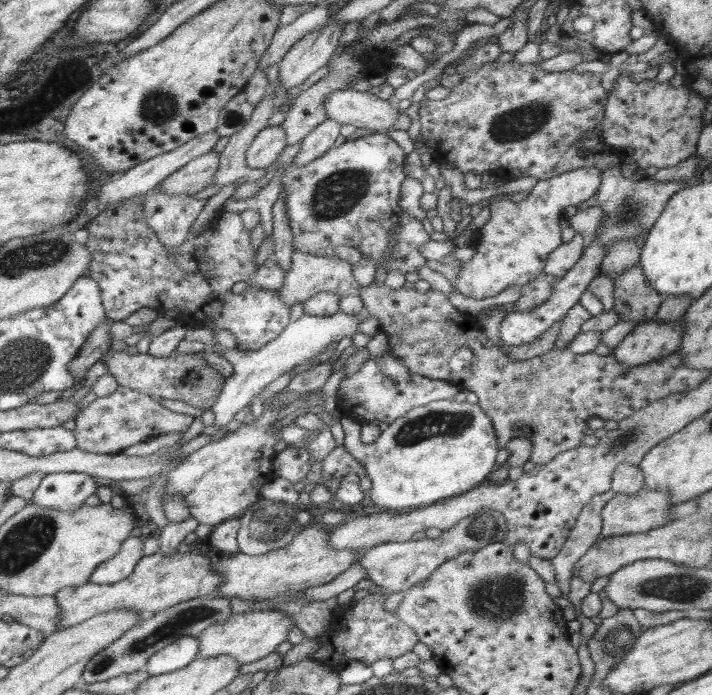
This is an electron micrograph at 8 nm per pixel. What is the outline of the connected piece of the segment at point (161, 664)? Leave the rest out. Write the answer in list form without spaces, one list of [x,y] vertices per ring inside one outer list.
[[[184,636],[152,655],[145,664],[145,671],[152,676],[171,673],[188,666],[199,656],[198,640]]]

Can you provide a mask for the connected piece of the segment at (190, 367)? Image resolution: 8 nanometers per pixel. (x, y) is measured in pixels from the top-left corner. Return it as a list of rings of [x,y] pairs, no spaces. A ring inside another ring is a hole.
[[[110,348],[104,352],[103,363],[106,364],[108,372],[114,376],[120,386],[139,390],[153,398],[181,400],[183,403],[194,406],[194,408],[207,410],[219,397],[219,392],[226,378],[208,365],[201,353],[176,353],[166,358],[156,358],[145,350],[138,354],[130,354],[126,351],[116,351]]]

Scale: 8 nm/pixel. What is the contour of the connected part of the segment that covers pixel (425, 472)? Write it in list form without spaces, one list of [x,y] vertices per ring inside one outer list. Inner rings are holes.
[[[442,399],[412,408],[389,424],[388,428],[380,433],[376,442],[356,442],[358,446],[350,446],[348,452],[364,465],[366,485],[369,487],[372,504],[386,508],[389,512],[402,512],[442,502],[448,497],[464,494],[467,490],[482,484],[497,466],[497,441],[490,417],[478,404]]]

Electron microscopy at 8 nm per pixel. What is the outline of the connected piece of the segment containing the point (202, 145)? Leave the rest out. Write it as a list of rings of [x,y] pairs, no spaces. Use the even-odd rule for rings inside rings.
[[[216,131],[200,134],[200,136],[196,136],[194,140],[186,142],[186,145],[175,148],[176,150],[172,150],[172,152],[142,162],[123,174],[119,173],[110,176],[106,183],[98,188],[94,196],[107,205],[126,199],[141,199],[143,196],[156,189],[157,185],[160,185],[170,174],[173,174],[182,168],[182,166],[185,166],[190,160],[211,152],[218,143],[218,140],[219,136],[216,134]]]

